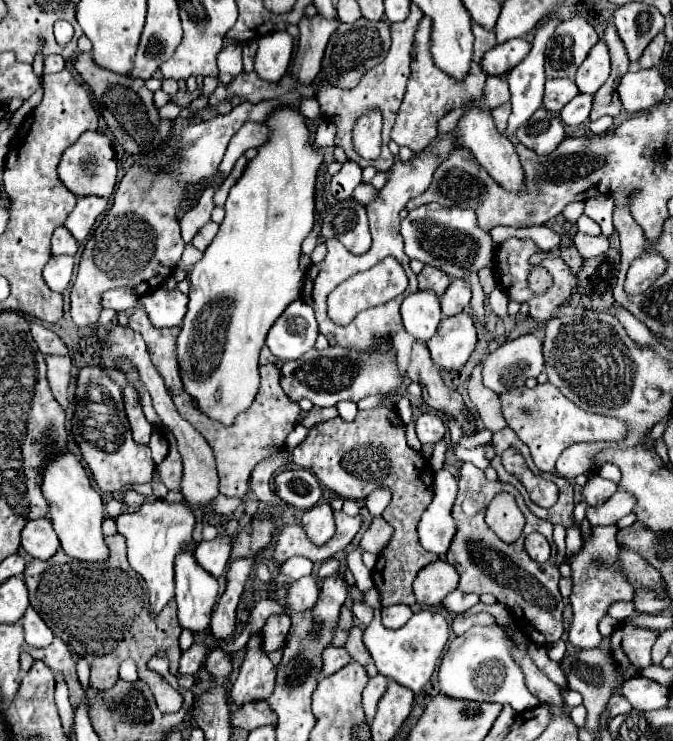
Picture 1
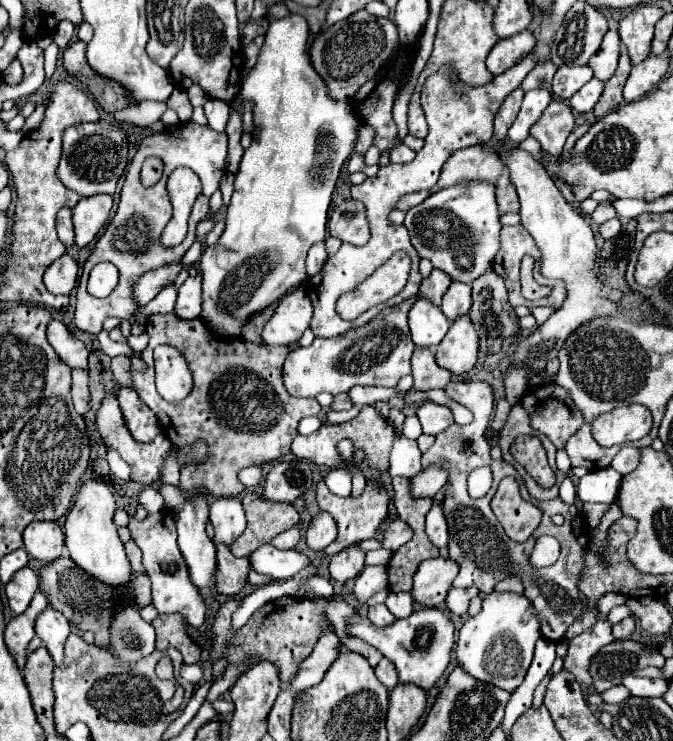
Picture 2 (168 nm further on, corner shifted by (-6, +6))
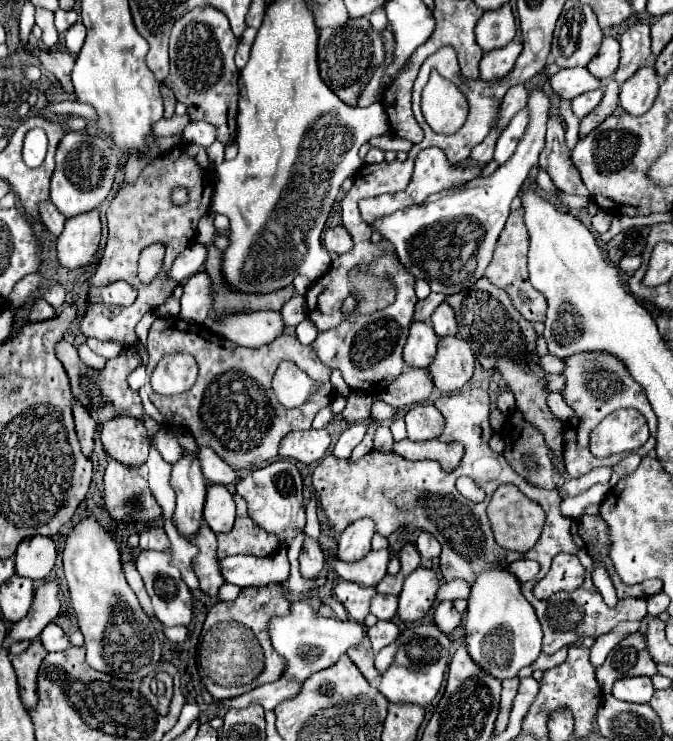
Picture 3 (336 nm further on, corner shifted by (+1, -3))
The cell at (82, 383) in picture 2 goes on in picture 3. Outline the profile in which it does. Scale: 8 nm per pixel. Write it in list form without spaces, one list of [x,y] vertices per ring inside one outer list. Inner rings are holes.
[[[75,402],[73,406],[73,418],[75,418],[75,430],[81,442],[81,450],[87,458],[91,458],[93,454],[93,440],[95,440],[95,432],[97,432],[97,422],[89,416],[89,412]]]

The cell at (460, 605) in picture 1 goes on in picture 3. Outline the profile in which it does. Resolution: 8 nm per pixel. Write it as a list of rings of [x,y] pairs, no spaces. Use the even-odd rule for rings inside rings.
[[[441,602],[437,608],[435,608],[435,626],[443,632],[443,634],[451,634],[459,622],[461,622],[461,614],[453,608],[451,602]]]

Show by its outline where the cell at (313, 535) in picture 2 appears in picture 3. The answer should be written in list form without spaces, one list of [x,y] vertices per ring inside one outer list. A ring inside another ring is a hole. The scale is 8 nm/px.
[[[305,538],[305,546],[303,546],[303,552],[299,556],[301,576],[307,578],[307,580],[313,580],[313,578],[319,576],[323,566],[325,566],[325,558],[323,558],[319,542],[311,540],[311,538]]]

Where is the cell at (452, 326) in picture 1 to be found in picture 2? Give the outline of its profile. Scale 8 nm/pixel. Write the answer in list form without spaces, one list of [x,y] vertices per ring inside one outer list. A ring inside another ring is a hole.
[[[468,315],[454,319],[446,337],[436,347],[436,363],[452,375],[468,373],[478,359],[478,333]]]

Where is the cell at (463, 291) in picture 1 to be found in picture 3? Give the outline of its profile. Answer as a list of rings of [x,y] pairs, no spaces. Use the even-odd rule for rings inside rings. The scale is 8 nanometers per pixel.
[[[443,302],[437,306],[437,310],[433,312],[431,316],[431,324],[433,324],[433,330],[437,336],[455,336],[457,334],[457,322],[455,322],[455,314],[453,314],[453,308]]]

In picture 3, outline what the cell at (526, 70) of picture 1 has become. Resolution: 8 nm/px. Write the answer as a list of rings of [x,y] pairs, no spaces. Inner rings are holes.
[[[521,110],[513,116],[513,120],[509,122],[509,126],[501,132],[501,136],[497,138],[497,146],[495,146],[495,162],[503,164],[505,160],[509,160],[509,156],[515,152],[517,140],[521,138],[521,134],[525,132],[529,114],[527,110]]]

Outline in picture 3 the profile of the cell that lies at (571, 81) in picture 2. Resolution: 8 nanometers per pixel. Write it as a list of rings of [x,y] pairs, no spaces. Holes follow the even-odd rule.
[[[565,68],[551,78],[551,86],[561,98],[573,100],[583,92],[603,88],[603,82],[599,82],[587,68]]]

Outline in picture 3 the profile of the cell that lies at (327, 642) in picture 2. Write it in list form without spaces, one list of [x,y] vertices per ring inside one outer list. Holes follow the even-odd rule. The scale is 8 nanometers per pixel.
[[[279,678],[277,682],[263,684],[245,692],[245,696],[235,696],[233,700],[219,700],[217,704],[223,708],[245,708],[251,704],[261,704],[265,710],[275,710],[277,704],[281,704],[287,698],[297,696],[299,690],[301,690],[301,684]]]

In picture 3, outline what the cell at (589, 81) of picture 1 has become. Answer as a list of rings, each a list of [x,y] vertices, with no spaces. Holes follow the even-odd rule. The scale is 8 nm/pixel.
[[[603,38],[601,48],[595,54],[595,58],[587,64],[587,70],[599,80],[607,80],[617,70],[619,58],[621,58],[619,56],[619,42],[615,38]]]

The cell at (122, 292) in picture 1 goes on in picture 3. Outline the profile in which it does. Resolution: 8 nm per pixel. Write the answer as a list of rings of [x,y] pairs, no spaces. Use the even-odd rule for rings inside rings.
[[[193,242],[191,246],[185,248],[185,252],[181,256],[177,256],[169,276],[177,282],[183,282],[189,276],[193,276],[195,272],[199,272],[201,266],[205,264],[205,260],[207,260],[207,248],[201,242]]]

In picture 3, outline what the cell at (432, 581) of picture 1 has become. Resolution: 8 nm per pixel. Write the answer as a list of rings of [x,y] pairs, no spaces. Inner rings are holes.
[[[417,568],[415,572],[411,572],[399,594],[397,616],[401,618],[401,622],[421,620],[433,606],[437,590],[439,590],[439,580],[433,570]]]

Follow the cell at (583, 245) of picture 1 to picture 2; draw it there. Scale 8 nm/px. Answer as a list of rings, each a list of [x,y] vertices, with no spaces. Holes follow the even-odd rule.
[[[610,219],[610,221],[602,223],[598,231],[600,231],[602,239],[614,239],[620,233],[620,221],[618,219]]]

